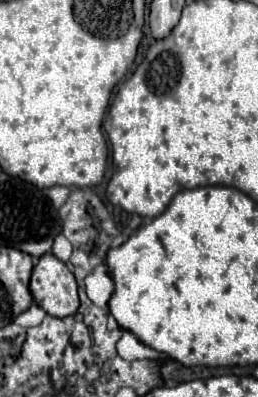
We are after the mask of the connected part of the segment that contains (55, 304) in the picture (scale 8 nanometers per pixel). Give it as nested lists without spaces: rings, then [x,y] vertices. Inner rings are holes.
[[[53,253],[43,255],[37,261],[31,273],[29,289],[33,301],[51,317],[67,317],[79,309],[75,277]]]

